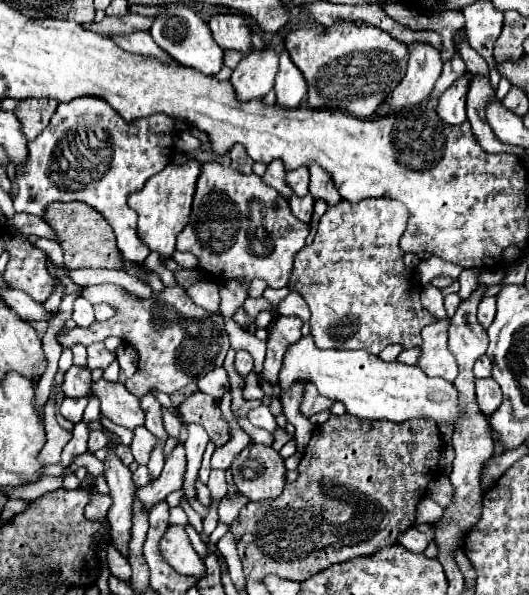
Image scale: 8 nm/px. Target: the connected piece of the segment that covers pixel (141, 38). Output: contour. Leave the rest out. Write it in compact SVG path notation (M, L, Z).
M131 33L131 35L113 35L115 45L125 49L127 53L143 53L149 57L159 57L161 61L171 61L169 55L161 51L161 47L151 39L149 33Z

